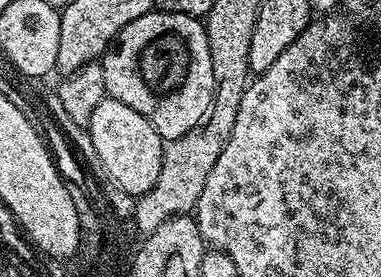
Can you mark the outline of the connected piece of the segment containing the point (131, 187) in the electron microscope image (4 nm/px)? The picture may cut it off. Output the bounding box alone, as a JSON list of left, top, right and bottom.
[89,97,165,197]

